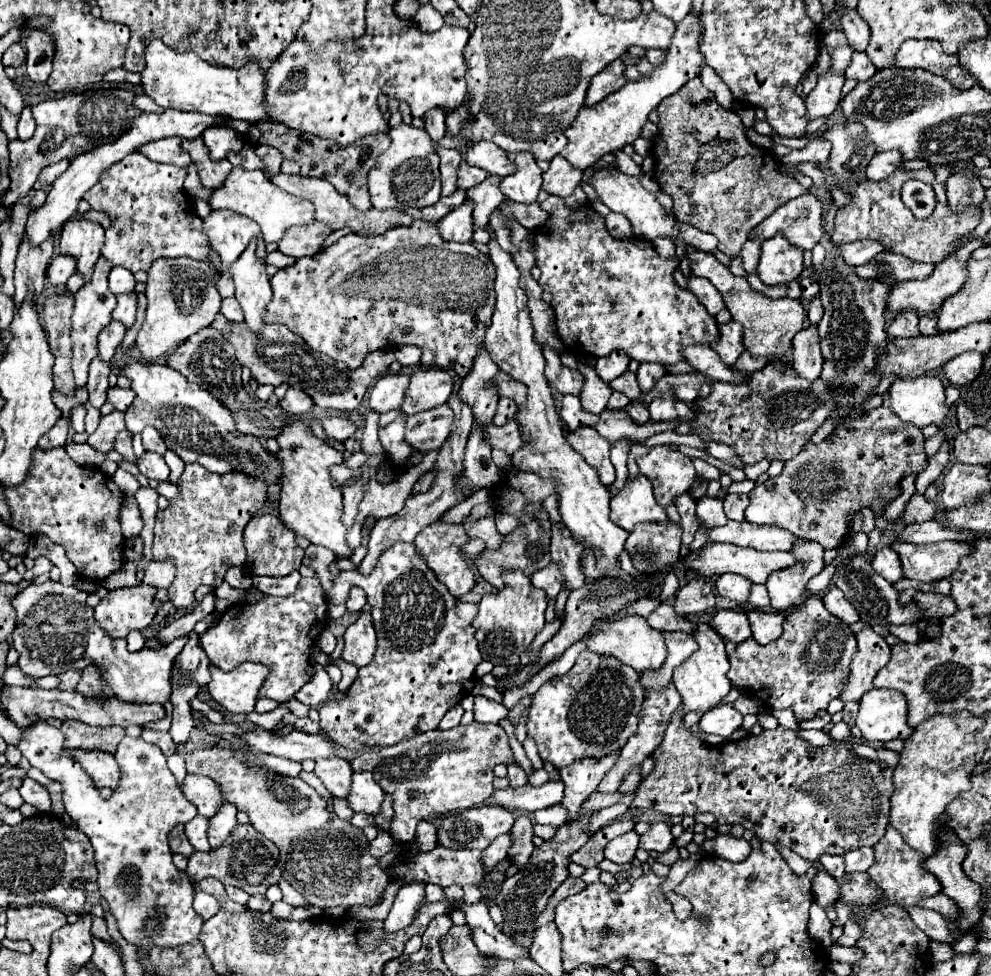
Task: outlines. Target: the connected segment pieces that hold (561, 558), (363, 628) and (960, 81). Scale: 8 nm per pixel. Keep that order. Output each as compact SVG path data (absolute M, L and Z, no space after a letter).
M552 523L550 555L566 577L566 589L580 589L580 585L584 585L584 575L580 571L582 551L584 545L572 537L570 529L566 529L564 523Z
M362 613L360 619L352 623L352 627L348 627L344 633L342 659L360 669L372 661L374 651L376 651L374 625L370 619L370 613Z
M904 41L896 55L896 67L924 69L942 75L948 81L952 81L952 85L956 85L958 89L968 89L974 85L974 81L964 79L958 57L950 57L948 53L944 53L938 41Z

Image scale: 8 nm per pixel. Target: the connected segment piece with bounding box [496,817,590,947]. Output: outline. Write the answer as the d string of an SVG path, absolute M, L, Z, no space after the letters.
M582 819L574 825L562 825L558 829L558 833L550 839L544 841L540 847L534 849L530 861L524 865L524 869L512 877L506 877L500 885L500 891L496 895L496 905L502 909L504 915L504 923L502 923L502 933L508 937L514 937L514 941L522 947L530 947L532 939L534 939L534 921L536 917L546 909L550 895L564 883L564 879L568 877L568 865L570 865L570 855L574 851L578 851L586 841L588 841L588 833L584 831L588 825L588 819Z

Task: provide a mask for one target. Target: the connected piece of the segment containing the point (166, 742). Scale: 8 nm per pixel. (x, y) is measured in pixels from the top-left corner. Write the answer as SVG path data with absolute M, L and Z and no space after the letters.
M144 729L142 731L142 739L148 741L148 743L158 745L164 755L174 755L176 753L176 745L174 745L174 741L172 741L172 737L168 733L154 731L154 729Z

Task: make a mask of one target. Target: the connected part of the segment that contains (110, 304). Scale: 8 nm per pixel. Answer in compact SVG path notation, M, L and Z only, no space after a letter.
M100 257L96 261L96 267L94 267L94 275L92 275L92 281L88 285L84 285L76 295L76 303L74 303L74 315L72 315L72 343L74 343L74 355L72 355L72 371L74 371L74 377L76 377L76 385L82 387L86 385L86 379L88 379L88 365L90 361L98 355L98 333L102 329L106 329L106 325L110 325L112 321L112 311L116 307L116 297L110 293L108 289L108 273L114 265Z

